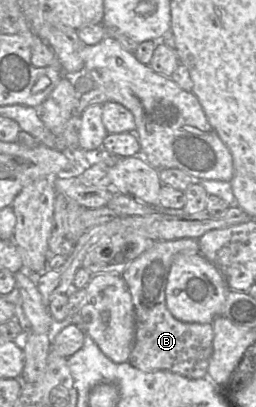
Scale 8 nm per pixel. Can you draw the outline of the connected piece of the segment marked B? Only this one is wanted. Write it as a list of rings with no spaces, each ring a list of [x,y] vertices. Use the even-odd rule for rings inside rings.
[[[198,239],[155,241],[154,245],[135,258],[121,274],[132,297],[135,311],[135,338],[128,362],[144,372],[167,370],[190,379],[208,377],[209,360],[213,352],[213,325],[210,323],[186,323],[177,320],[168,310],[165,289],[173,257],[178,253],[200,253]]]

